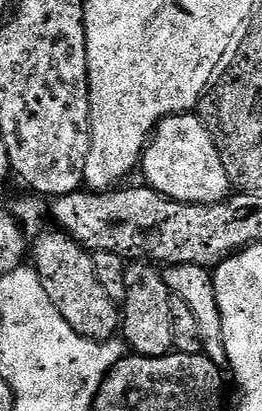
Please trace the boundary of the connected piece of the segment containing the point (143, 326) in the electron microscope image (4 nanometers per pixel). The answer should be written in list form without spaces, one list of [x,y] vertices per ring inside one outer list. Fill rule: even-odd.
[[[133,262],[125,270],[125,299],[120,305],[120,331],[126,345],[138,356],[168,356],[174,351],[171,334],[171,293],[165,277],[152,263]]]

